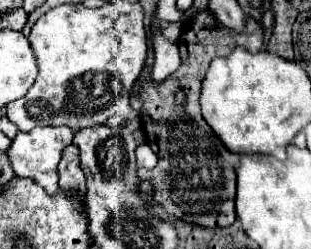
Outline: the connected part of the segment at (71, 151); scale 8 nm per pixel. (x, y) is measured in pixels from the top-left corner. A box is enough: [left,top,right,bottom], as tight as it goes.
[59,143,85,195]

